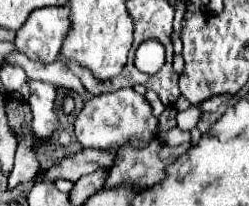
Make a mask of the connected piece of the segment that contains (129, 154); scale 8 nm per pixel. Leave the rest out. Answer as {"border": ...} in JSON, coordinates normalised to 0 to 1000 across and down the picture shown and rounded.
{"border":[[[606,680],[606,699],[582,718],[494,709],[470,728],[470,767],[438,825],[422,913],[478,893],[550,893],[558,913],[614,903],[655,874],[671,806],[687,806],[751,728],[759,699],[687,718],[655,709],[639,680]]]}

